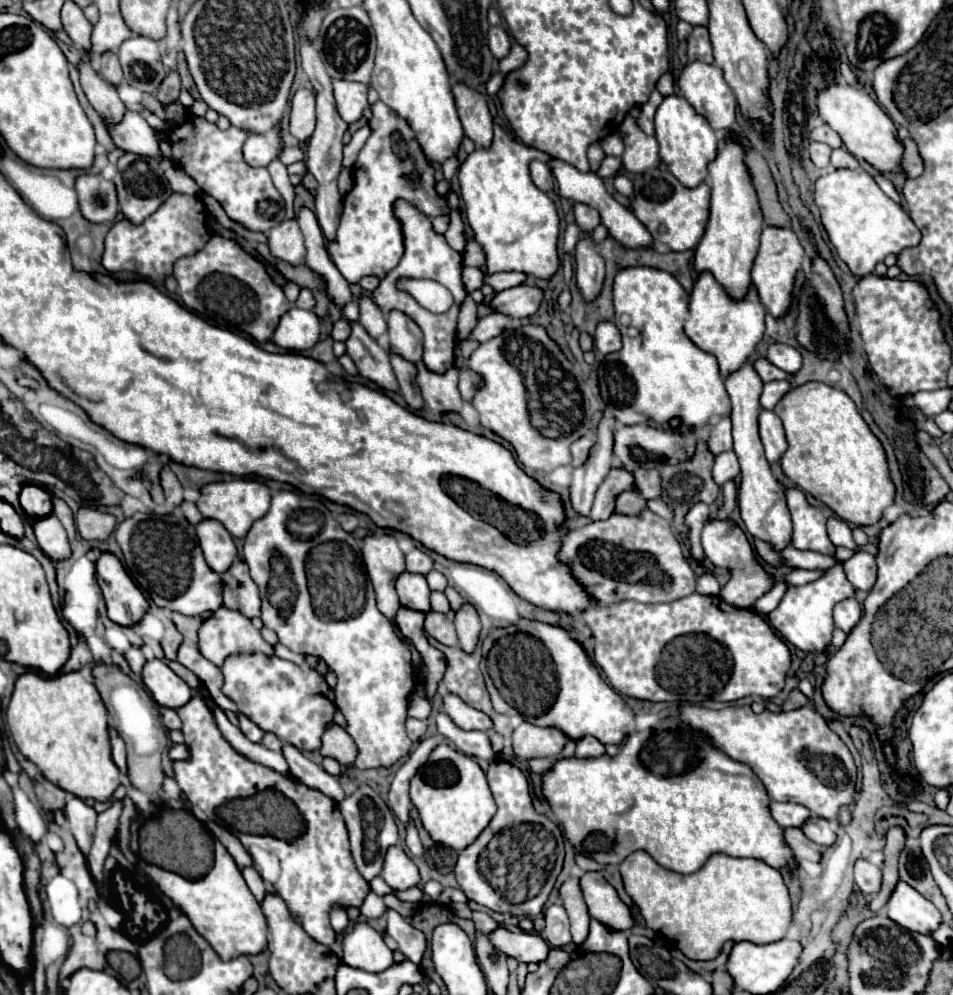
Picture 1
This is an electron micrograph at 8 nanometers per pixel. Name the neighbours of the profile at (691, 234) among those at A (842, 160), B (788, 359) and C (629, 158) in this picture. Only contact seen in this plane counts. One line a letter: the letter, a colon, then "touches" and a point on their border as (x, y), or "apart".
A: apart
B: apart
C: touches (645, 170)

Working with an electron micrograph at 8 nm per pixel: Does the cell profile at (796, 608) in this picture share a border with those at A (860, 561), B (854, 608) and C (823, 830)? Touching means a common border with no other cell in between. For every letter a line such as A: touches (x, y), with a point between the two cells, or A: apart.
A: touches (846, 576)
B: touches (834, 607)
C: apart

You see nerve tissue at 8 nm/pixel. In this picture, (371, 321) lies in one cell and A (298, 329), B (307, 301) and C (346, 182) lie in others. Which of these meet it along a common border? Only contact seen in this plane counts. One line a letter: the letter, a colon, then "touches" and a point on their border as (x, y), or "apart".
A: apart
B: apart
C: apart

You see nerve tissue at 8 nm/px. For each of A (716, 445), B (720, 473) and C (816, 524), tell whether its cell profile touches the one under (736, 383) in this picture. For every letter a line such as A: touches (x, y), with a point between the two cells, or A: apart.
A: touches (731, 432)
B: touches (738, 461)
C: touches (788, 512)

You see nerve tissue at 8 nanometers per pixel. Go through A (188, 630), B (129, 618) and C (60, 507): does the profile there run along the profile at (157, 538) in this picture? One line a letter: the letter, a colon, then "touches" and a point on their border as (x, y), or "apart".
A: touches (186, 615)
B: touches (133, 580)
C: apart

